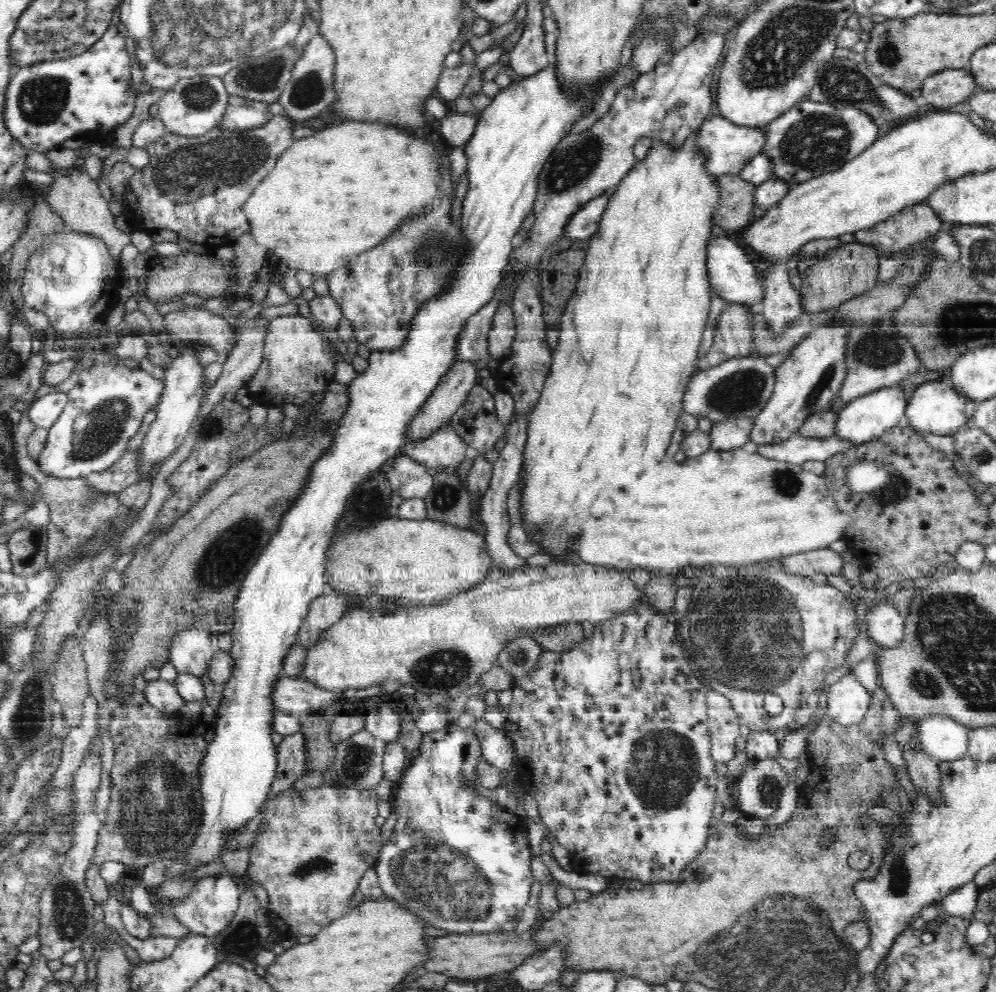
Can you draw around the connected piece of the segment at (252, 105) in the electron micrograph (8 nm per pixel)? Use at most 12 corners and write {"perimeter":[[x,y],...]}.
{"perimeter":[[231,96],[218,128],[260,128],[272,118],[266,102]]}

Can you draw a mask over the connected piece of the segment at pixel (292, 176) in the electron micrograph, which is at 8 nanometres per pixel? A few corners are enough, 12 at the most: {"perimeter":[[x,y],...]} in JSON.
{"perimeter":[[337,122],[241,205],[288,268],[334,272],[436,196],[431,142]]}

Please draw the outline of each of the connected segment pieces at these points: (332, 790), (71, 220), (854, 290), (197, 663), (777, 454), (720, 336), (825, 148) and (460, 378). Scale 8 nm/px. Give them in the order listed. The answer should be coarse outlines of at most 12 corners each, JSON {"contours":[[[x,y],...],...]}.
{"contours":[[[284,789],[248,876],[283,939],[350,908],[382,848],[375,789]],[[83,169],[52,176],[44,200],[67,230],[108,245],[119,285],[130,234],[116,228],[108,201]],[[842,243],[799,289],[802,312],[828,312],[877,282],[880,252]],[[196,628],[170,642],[169,662],[200,676],[214,656],[211,635]],[[800,434],[754,452],[801,465],[824,461],[856,448],[833,434],[808,438]],[[730,303],[716,322],[712,348],[698,369],[744,357],[753,347],[749,312]],[[804,100],[765,126],[773,176],[836,172],[882,129],[853,107]],[[454,362],[408,426],[408,441],[449,424],[478,383],[472,363]]]}

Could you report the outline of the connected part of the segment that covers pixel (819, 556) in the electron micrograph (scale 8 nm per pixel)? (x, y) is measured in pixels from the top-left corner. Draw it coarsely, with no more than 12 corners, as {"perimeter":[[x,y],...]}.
{"perimeter":[[828,547],[783,560],[788,574],[841,575],[841,554]]}

